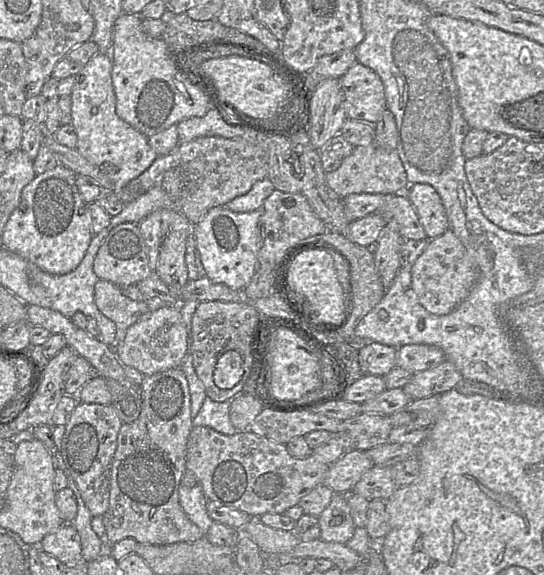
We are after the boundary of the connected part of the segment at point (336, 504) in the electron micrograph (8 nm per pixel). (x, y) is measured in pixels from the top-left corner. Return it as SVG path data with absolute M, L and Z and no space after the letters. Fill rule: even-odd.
M335 493L318 516L320 538L325 541L347 543L356 528L349 505L343 494Z

